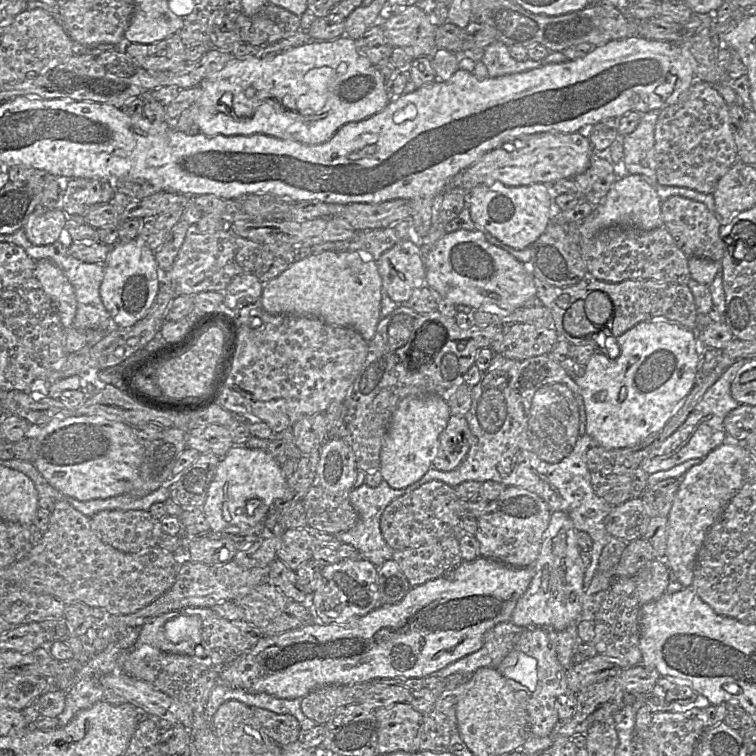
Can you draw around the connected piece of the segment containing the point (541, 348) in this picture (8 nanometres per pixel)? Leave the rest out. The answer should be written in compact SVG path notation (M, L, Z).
M529 323L506 325L503 335L491 347L513 360L524 360L543 354L549 354L559 336L555 328L539 327Z

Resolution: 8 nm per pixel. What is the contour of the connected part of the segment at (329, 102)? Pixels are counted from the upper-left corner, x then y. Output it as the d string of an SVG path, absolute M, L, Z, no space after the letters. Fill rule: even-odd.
M344 35L330 41L312 40L284 50L273 58L262 59L250 55L230 61L199 84L202 95L191 106L192 119L200 132L207 135L246 133L246 137L253 137L267 134L268 137L287 137L318 144L328 141L343 125L382 111L390 101L385 82L379 69L358 50L355 40ZM247 88L255 89L253 97L246 96ZM287 95L295 98L295 111L283 105L283 98Z

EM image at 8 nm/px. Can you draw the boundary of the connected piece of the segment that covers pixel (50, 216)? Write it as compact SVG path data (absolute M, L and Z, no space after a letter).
M38 206L29 215L22 229L33 245L48 245L58 240L66 221L67 215L61 209Z

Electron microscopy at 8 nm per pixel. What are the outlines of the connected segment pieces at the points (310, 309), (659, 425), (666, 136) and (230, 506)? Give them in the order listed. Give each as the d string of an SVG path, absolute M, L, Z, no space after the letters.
M323 251L294 261L278 277L264 284L261 307L272 315L317 318L338 327L357 331L366 342L375 335L380 321L382 278L377 261L365 251Z
M642 321L621 334L617 343L620 354L616 359L595 351L587 363L584 376L575 378L584 400L586 432L605 449L633 447L663 429L694 387L701 359L696 350L696 331L676 323Z
M694 81L675 104L661 110L654 133L660 184L713 194L719 179L738 161L729 108L715 86Z
M234 445L220 459L202 507L210 531L220 532L229 526L255 526L266 520L275 503L287 488L281 465L264 449Z

